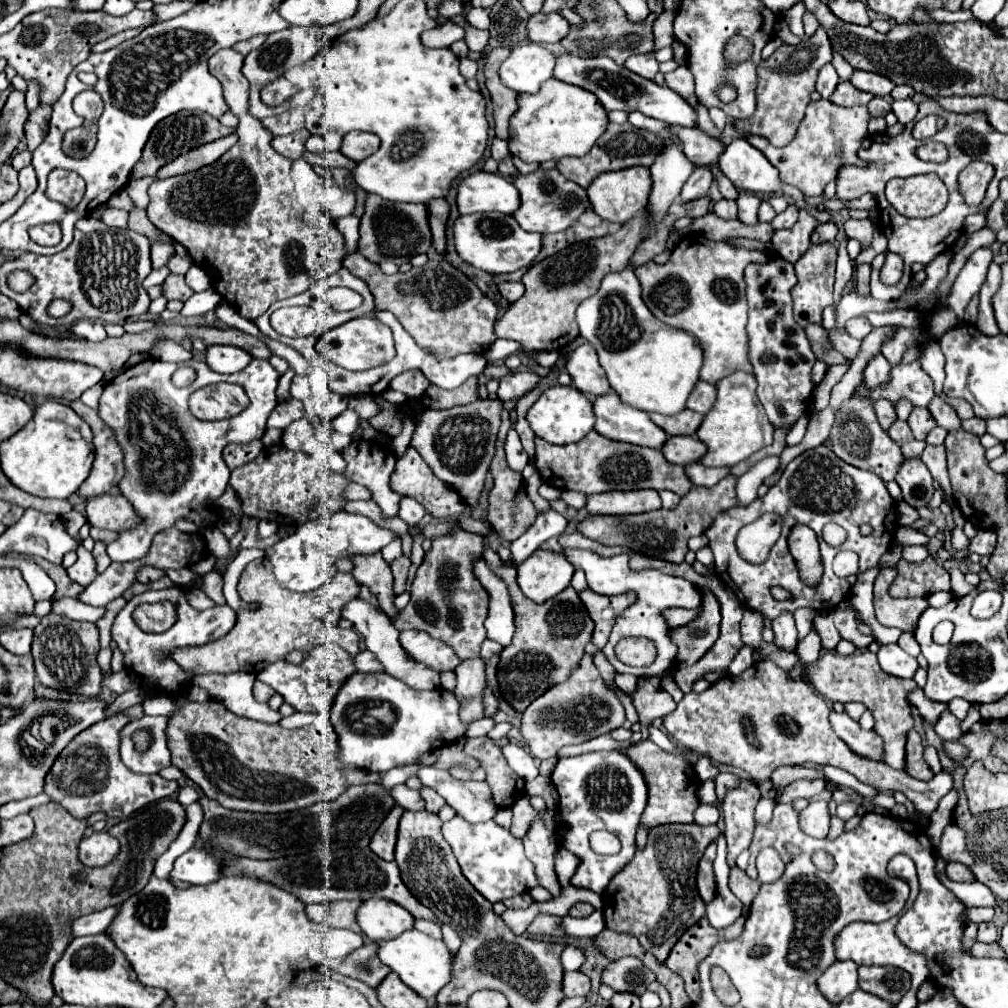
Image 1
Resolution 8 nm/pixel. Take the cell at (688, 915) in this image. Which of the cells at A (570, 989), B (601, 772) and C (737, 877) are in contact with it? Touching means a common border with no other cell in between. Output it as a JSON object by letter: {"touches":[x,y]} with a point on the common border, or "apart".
{"A":"apart","B":{"touches":[620,871]},"C":"apart"}

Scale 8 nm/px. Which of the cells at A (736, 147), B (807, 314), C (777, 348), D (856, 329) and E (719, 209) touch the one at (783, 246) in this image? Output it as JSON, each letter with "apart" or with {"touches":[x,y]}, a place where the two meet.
{"A":{"touches":[810,214]},"B":{"touches":[804,253]},"C":{"touches":[784,258]},"D":"apart","E":"apart"}

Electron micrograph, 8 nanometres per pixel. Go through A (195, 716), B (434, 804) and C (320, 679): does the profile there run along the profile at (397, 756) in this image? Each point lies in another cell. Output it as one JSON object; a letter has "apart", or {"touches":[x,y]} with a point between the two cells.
{"A":{"touches":[337,752]},"B":"apart","C":{"touches":[340,687]}}

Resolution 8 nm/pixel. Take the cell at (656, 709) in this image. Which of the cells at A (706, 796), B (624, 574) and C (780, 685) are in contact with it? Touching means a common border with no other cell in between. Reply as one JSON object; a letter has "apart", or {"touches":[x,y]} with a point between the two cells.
{"A":"apart","B":{"touches":[647,676]},"C":{"touches":[670,711]}}

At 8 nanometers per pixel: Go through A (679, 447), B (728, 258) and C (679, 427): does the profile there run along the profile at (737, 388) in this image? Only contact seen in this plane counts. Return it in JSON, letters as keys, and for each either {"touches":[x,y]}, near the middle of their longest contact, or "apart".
{"A":{"touches":[704,444]},"B":{"touches":[731,374]},"C":{"touches":[699,426]}}

